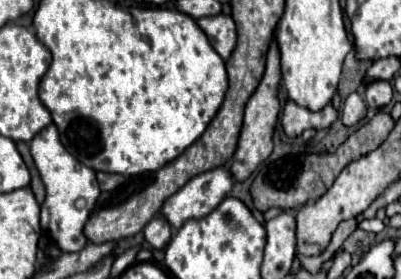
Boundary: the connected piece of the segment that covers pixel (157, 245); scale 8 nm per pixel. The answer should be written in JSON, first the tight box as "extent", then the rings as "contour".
{"extent":[143,215,171,249],"contour":[[[155,215],[143,229],[145,233],[145,241],[153,247],[153,249],[163,249],[163,245],[171,239],[171,225],[167,223],[167,219],[163,215]]]}

